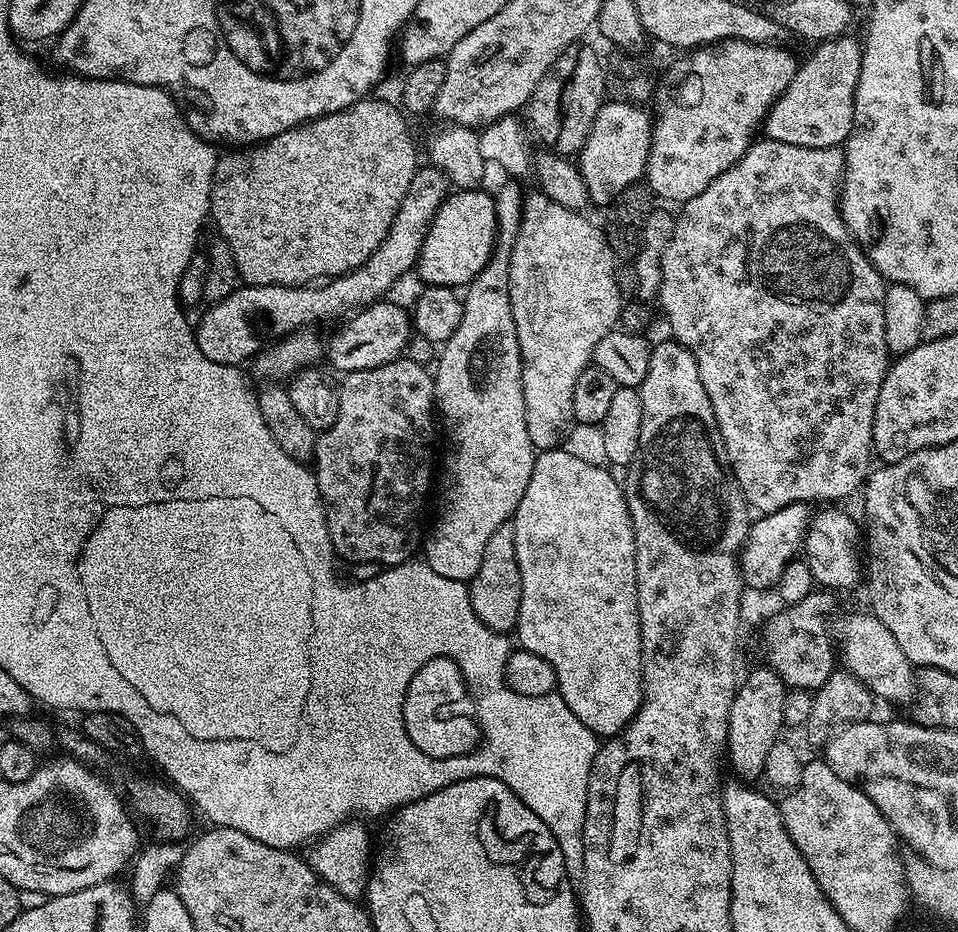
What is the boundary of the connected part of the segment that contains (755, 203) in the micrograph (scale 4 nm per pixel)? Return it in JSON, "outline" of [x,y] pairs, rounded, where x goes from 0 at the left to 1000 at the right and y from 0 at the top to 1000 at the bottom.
{"outline":[[[801,148],[790,149],[779,161],[777,168],[758,187],[749,187],[724,212],[720,212],[709,224],[706,232],[706,241],[701,250],[697,252],[697,263],[691,273],[691,307],[687,319],[687,327],[693,334],[693,339],[697,342],[697,352],[700,364],[707,365],[720,380],[724,380],[724,388],[729,388],[729,406],[733,406],[733,414],[737,417],[737,427],[741,427],[741,436],[745,436],[745,448],[749,453],[749,461],[754,466],[754,474],[758,479],[758,487],[762,491],[762,500],[766,504],[766,513],[775,526],[778,536],[790,550],[807,549],[816,547],[816,543],[826,541],[847,542],[848,536],[864,536],[860,539],[875,539],[871,536],[881,536],[889,527],[897,525],[905,516],[908,510],[908,499],[912,494],[910,483],[910,462],[912,461],[912,440],[916,431],[916,418],[921,418],[921,410],[927,400],[929,389],[929,379],[925,371],[925,341],[921,341],[921,328],[923,327],[923,311],[925,302],[919,295],[919,291],[913,288],[906,279],[906,270],[899,266],[892,258],[889,256],[888,249],[881,241],[881,235],[877,229],[877,200],[881,192],[881,160],[874,157],[872,159],[842,159],[841,157],[825,157],[825,152],[812,152]]]}

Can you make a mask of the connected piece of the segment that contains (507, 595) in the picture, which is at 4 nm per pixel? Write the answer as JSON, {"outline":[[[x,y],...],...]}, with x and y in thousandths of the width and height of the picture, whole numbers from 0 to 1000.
{"outline":[[[533,560],[520,564],[511,582],[507,582],[503,607],[499,607],[499,616],[495,616],[489,627],[489,636],[491,650],[495,650],[495,659],[508,674],[523,680],[533,679],[538,675],[545,646],[545,616],[541,612],[541,594],[537,590],[537,564]]]}

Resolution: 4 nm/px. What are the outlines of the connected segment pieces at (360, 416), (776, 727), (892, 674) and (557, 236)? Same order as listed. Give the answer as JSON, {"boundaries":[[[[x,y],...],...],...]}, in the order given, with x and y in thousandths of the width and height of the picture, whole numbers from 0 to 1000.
{"boundaries":[[[[419,384],[412,386],[411,388],[407,388],[403,393],[390,393],[390,397],[374,397],[373,399],[364,399],[362,402],[358,405],[359,409],[354,409],[353,412],[353,448],[349,448],[349,455],[343,459],[337,460],[331,467],[330,470],[330,483],[328,486],[328,505],[330,509],[330,520],[332,521],[332,526],[334,527],[334,533],[336,534],[336,539],[338,540],[338,555],[340,556],[340,564],[342,565],[342,572],[344,573],[344,582],[347,583],[348,593],[356,602],[364,601],[367,607],[374,605],[390,605],[394,607],[412,607],[415,605],[422,605],[424,602],[431,600],[435,595],[436,589],[441,584],[441,567],[438,571],[438,561],[443,558],[443,540],[447,536],[447,523],[452,523],[453,519],[453,511],[451,515],[451,446],[453,451],[453,430],[455,428],[455,414],[453,411],[453,403],[450,398],[446,394],[437,392],[436,388],[432,388],[425,384]]],[[[794,715],[781,726],[776,726],[775,733],[768,739],[768,748],[762,758],[762,775],[760,776],[760,802],[758,815],[764,819],[771,836],[777,839],[789,839],[797,832],[800,809],[804,809],[804,800],[815,793],[820,778],[816,766],[816,753],[820,735],[816,727],[806,717]]],[[[909,656],[889,657],[881,665],[881,671],[871,678],[872,694],[878,714],[910,742],[911,748],[932,751],[935,755],[951,756],[956,746],[956,722],[954,715],[942,702],[942,693],[921,672],[921,667]]],[[[552,205],[547,210],[545,238],[532,273],[532,328],[545,388],[549,461],[561,483],[588,477],[599,456],[599,410],[619,389],[624,367],[644,351],[647,341],[649,321],[642,296],[645,280],[630,254],[629,244],[617,240],[612,233],[610,227],[591,225],[591,221],[574,217],[566,205]]]]}

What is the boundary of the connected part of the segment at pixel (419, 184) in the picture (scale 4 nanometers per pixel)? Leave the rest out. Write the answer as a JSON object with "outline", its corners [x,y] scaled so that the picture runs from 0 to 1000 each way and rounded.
{"outline":[[[439,179],[415,221],[415,230],[411,230],[405,254],[397,261],[395,268],[390,268],[390,273],[386,273],[381,283],[337,303],[311,307],[247,307],[240,320],[232,320],[232,324],[227,326],[217,326],[213,340],[204,344],[207,376],[215,380],[219,388],[251,393],[254,386],[262,387],[277,372],[276,364],[284,367],[300,361],[302,356],[328,350],[326,348],[332,343],[344,343],[349,339],[359,341],[386,326],[400,323],[404,319],[401,317],[425,292],[429,293],[433,289],[449,238],[469,209],[468,190],[458,180]]]}

